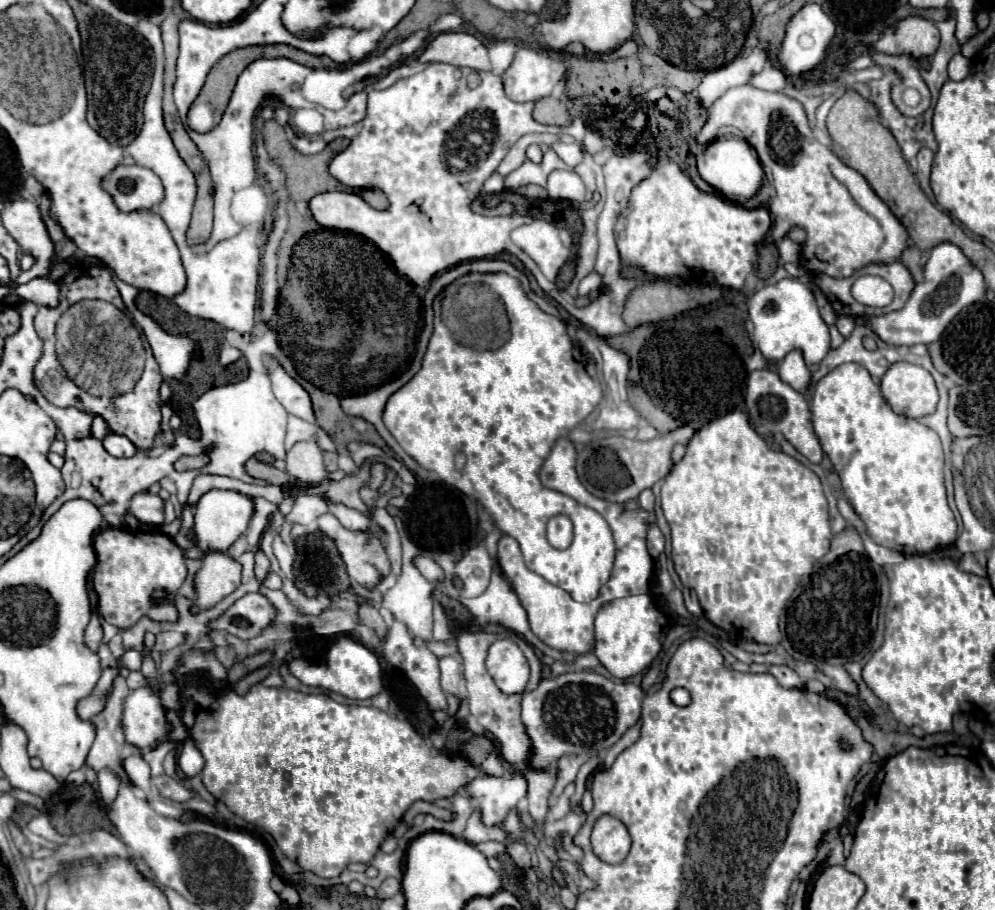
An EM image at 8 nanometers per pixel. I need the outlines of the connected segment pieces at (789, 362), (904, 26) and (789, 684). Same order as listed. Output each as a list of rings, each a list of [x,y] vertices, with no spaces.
[[[800,350],[788,352],[784,360],[778,362],[778,376],[798,392],[808,392],[812,386],[812,372],[808,364],[804,364],[804,356]]]
[[[910,16],[896,26],[884,30],[882,38],[872,46],[884,54],[904,54],[912,58],[932,56],[940,46],[940,32],[932,20]]]
[[[770,666],[768,672],[784,686],[784,688],[802,688],[802,680],[800,676],[788,668],[788,666]]]

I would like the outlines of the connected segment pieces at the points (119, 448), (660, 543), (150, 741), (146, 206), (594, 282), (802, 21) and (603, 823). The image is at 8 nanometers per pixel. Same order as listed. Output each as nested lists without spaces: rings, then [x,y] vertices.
[[[110,432],[106,438],[104,438],[104,448],[112,454],[112,456],[134,456],[136,454],[136,446],[126,438],[126,436],[120,436],[120,434],[114,434]]]
[[[651,524],[648,528],[648,552],[654,560],[658,560],[658,556],[664,552],[664,544],[666,544],[664,534]]]
[[[136,688],[128,694],[122,714],[122,732],[128,744],[142,750],[162,744],[170,738],[172,724],[160,696],[150,688]]]
[[[116,166],[104,188],[112,194],[116,206],[122,212],[138,212],[138,210],[152,210],[160,200],[164,200],[164,184],[160,178],[142,166]]]
[[[592,272],[592,274],[588,274],[588,276],[580,282],[578,294],[580,294],[580,296],[588,296],[590,292],[596,292],[596,290],[600,288],[600,284],[602,284],[600,276],[596,276],[596,272]]]
[[[814,2],[804,4],[786,24],[784,40],[778,50],[778,62],[780,62],[782,70],[790,78],[798,78],[806,72],[818,70],[830,52],[830,42],[834,38],[834,32],[836,32],[836,28],[834,28],[832,20],[822,12],[821,6]]]
[[[614,816],[598,818],[592,830],[592,850],[600,860],[620,864],[630,852],[630,836],[624,824]]]

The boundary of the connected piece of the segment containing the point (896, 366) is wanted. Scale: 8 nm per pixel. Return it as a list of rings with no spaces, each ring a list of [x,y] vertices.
[[[894,362],[880,380],[880,390],[896,414],[922,418],[936,410],[938,390],[928,370],[910,362]]]

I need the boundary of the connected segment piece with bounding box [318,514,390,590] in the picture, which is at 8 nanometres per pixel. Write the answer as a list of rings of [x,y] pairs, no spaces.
[[[326,514],[320,516],[318,526],[320,526],[322,532],[326,532],[330,538],[336,540],[338,550],[340,550],[340,554],[342,554],[342,560],[346,562],[346,570],[348,570],[350,578],[352,578],[356,584],[360,584],[360,586],[364,586],[364,588],[368,588],[368,590],[374,590],[374,588],[380,584],[380,580],[390,574],[390,558],[388,558],[388,554],[386,554],[382,542],[380,542],[370,530],[356,530],[356,532],[346,530],[344,526],[340,526],[338,520],[332,520],[332,518],[326,516]]]

